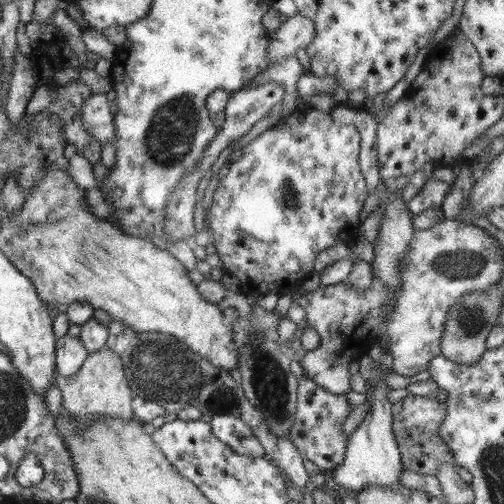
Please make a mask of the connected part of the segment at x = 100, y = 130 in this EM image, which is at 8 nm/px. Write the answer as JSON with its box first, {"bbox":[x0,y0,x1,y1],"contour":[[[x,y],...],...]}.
{"bbox":[82,93,116,145],"contour":[[[94,93],[84,101],[82,106],[82,119],[84,130],[91,134],[103,145],[106,142],[115,142],[116,128],[110,105],[112,102],[106,99],[104,93]]]}

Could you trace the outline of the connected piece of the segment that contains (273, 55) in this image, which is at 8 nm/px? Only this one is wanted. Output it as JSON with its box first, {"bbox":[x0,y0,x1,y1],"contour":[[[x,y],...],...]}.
{"bbox":[268,13,314,65],"contour":[[[297,13],[288,17],[274,33],[269,33],[270,44],[268,44],[268,59],[270,65],[282,61],[300,49],[308,47],[314,40],[314,21]]]}

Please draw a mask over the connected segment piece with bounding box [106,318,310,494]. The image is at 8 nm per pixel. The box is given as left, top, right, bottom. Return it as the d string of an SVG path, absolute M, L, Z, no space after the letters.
M112 318L107 325L107 329L106 346L122 361L124 376L134 396L156 402L156 404L164 408L166 414L178 413L180 410L184 410L189 406L195 406L200 409L202 414L208 414L212 417L216 415L232 415L239 418L251 428L253 435L260 440L265 450L265 458L282 472L288 484L305 494L306 483L310 482L310 474L305 470L302 455L296 450L295 445L288 437L276 436L268 428L268 425L265 425L262 414L246 398L245 392L236 375L222 374L222 371L216 368L207 358L196 354L196 351L193 351L185 342L182 342L171 334L156 331L136 332L121 320Z

